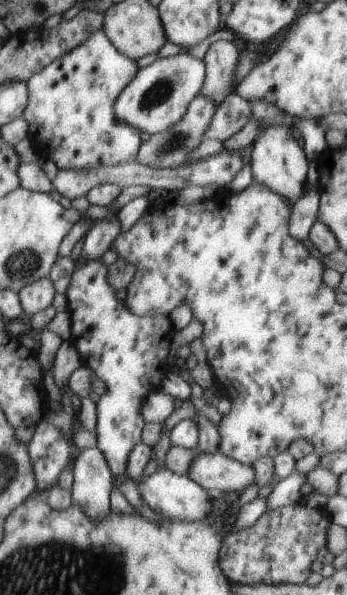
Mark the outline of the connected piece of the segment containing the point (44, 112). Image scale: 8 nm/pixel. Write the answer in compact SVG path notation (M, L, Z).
M103 29L92 32L82 43L79 43L72 51L65 53L61 58L55 59L52 63L49 63L42 71L36 72L33 76L30 76L30 79L27 81L27 90L29 93L29 98L27 101L26 109L21 115L22 118L28 123L28 140L32 143L35 151L39 147L44 146L44 153L46 157L51 159L56 164L58 169L75 169L75 170L89 170L90 168L95 168L102 166L104 164L123 164L124 162L134 162L135 157L138 151L138 148L141 144L140 134L138 129L130 124L124 123L122 120L119 120L115 114L115 103L116 98L119 97L120 93L124 91L124 88L136 77L138 70L137 60L130 59L127 55L122 55L112 42L108 39L108 36L105 34Z

